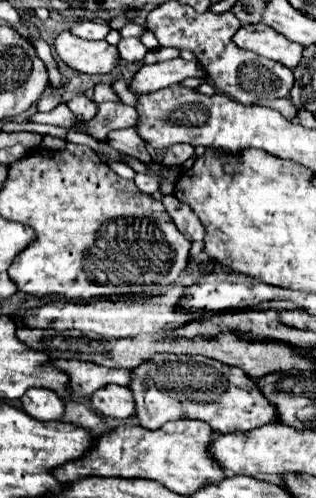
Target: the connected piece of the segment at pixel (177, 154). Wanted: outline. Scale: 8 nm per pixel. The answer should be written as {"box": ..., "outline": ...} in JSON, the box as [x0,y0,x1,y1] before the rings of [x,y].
{"box":[163,143,195,165],"outline":[[[179,143],[179,145],[173,145],[167,153],[169,155],[163,155],[163,163],[165,165],[183,165],[195,153],[195,147]]]}

